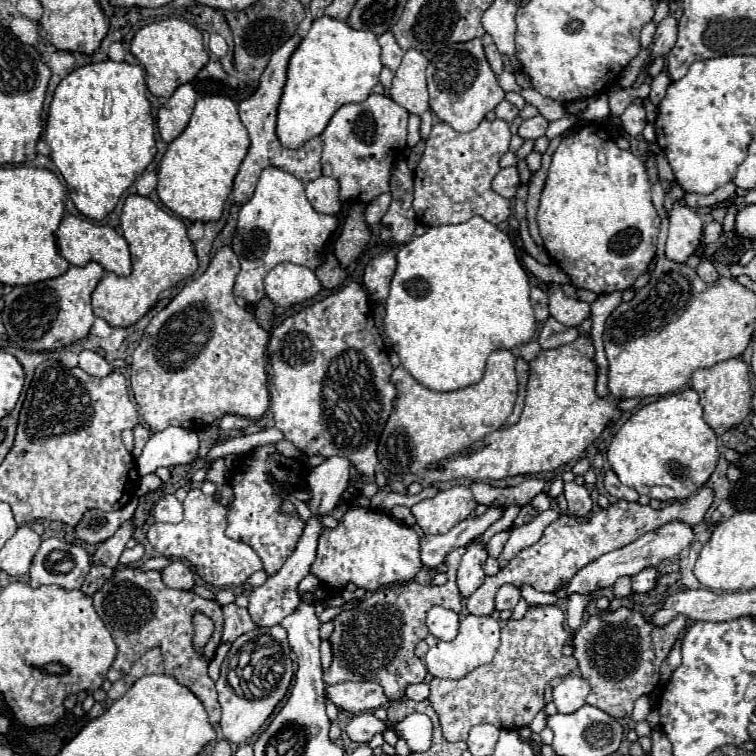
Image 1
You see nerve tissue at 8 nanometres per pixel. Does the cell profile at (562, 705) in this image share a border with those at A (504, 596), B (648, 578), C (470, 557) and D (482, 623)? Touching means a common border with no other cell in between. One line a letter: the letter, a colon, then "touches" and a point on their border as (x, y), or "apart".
A: apart
B: apart
C: apart
D: apart

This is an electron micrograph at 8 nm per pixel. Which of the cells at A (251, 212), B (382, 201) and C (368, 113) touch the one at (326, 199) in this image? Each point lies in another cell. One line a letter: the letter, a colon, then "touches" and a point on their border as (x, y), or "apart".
A: touches (312, 205)
B: apart
C: touches (338, 184)

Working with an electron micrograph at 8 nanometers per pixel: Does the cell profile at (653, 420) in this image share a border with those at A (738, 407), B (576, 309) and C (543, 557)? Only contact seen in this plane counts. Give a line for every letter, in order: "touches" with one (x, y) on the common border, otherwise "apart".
A: touches (703, 411)
B: apart
C: touches (694, 493)

